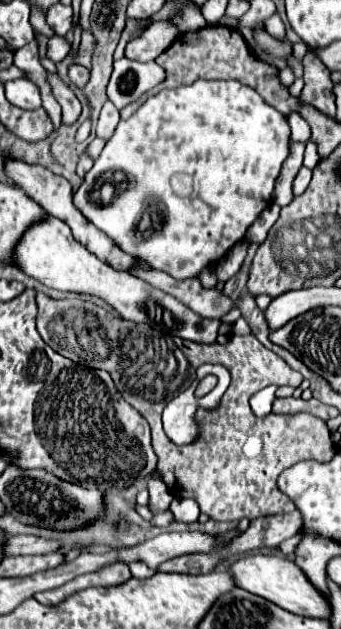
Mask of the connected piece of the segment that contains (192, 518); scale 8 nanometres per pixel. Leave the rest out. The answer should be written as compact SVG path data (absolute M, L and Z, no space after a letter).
M172 500L170 510L174 512L174 518L180 522L196 522L200 516L200 508L194 500Z

